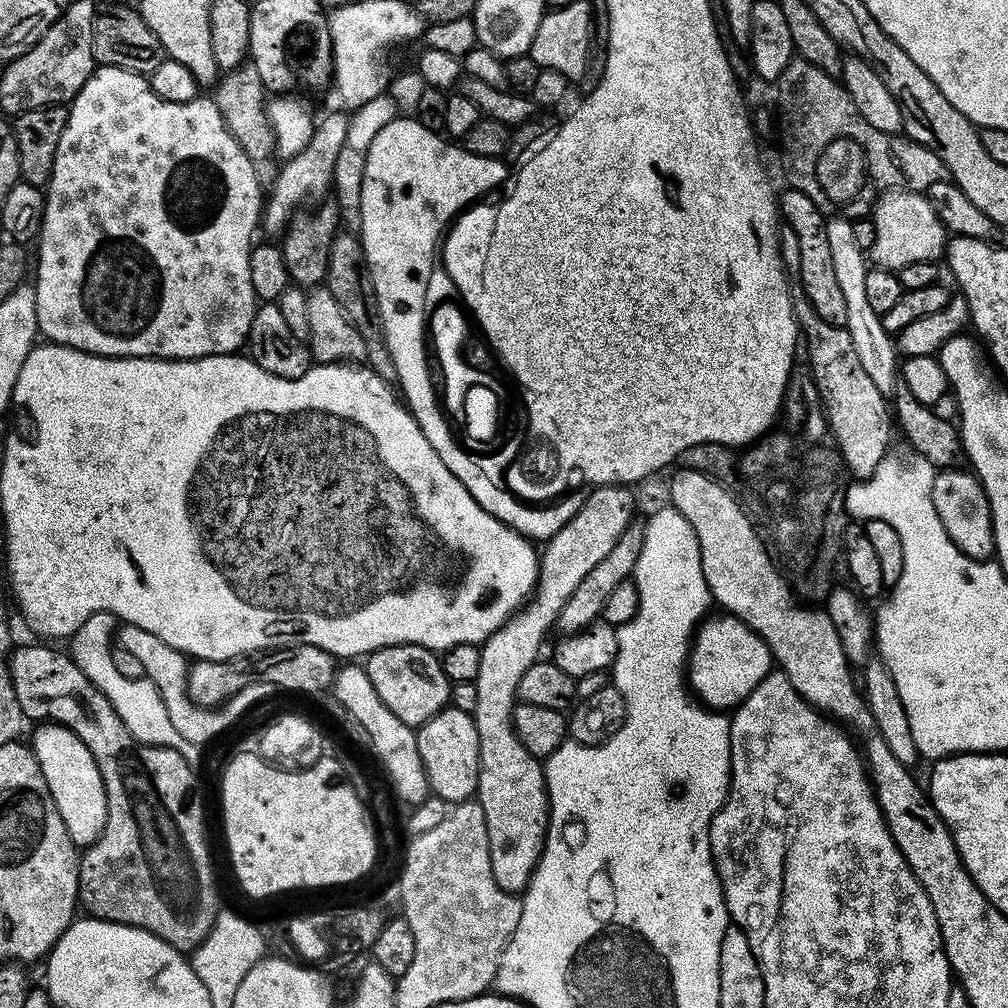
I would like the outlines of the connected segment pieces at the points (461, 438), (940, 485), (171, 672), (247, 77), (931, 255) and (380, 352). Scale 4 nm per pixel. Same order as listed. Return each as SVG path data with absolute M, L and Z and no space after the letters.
M423 424L420 429L422 434L426 434L430 446L434 446L438 458L446 462L446 470L450 470L450 474L454 474L454 478L458 478L458 482L462 482L466 490L470 490L470 498L474 498L474 502L478 502L478 506L482 506L486 514L498 518L498 522L510 526L533 542L547 542L554 534L558 534L558 530L562 530L562 526L566 526L566 522L570 522L570 518L574 518L574 514L578 514L578 510L584 505L585 493L578 492L579 490L569 491L563 498L548 502L544 508L533 506L532 509L527 509L516 504L519 496L506 487L505 473L500 471L491 476L487 466L479 460L479 456L487 448L505 443L501 436L488 436L488 428L484 428L484 432L468 432L468 424Z
M940 470L932 479L932 501L934 510L938 510L938 518L942 518L942 526L946 526L946 534L970 558L986 560L993 555L996 543L992 533L992 511L984 493L984 487L971 471Z
M124 624L119 629L118 644L130 650L142 662L145 677L151 679L154 686L161 692L162 700L166 704L166 711L170 714L170 720L178 730L178 734L196 745L204 746L207 740L222 735L231 724L239 722L243 712L250 711L259 700L264 702L269 699L268 688L254 688L250 685L240 693L234 694L215 710L200 708L188 697L186 657L183 652L174 650L174 646L166 646L166 642L162 642L162 638L158 638L158 634L150 634L150 630L142 630L133 624Z
M251 62L242 63L229 72L223 73L217 79L214 91L216 91L214 93L216 105L229 134L235 138L238 146L242 146L242 150L246 150L261 181L274 181L278 173L278 164L272 161L272 156L277 155L276 135L268 117L268 104L266 99L264 100L266 89L262 82L262 74L258 74L258 70Z
M903 190L883 193L874 211L870 218L876 224L876 237L874 246L868 250L868 258L875 267L899 270L910 263L936 262L945 255L946 229L925 193Z
M341 231L332 240L328 255L326 287L330 290L330 294L334 294L338 306L342 306L342 310L348 316L348 321L352 323L354 330L358 330L358 334L362 334L362 342L366 342L367 365L383 380L393 381L395 369L392 367L392 355L384 337L378 298L359 235L352 233L351 236L350 233Z

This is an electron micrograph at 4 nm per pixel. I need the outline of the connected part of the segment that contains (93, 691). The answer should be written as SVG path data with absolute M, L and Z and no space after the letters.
M28 644L25 648L17 647L11 653L8 662L8 673L14 686L14 694L18 698L18 706L22 706L25 717L29 721L51 722L61 724L64 728L70 728L86 742L90 754L94 754L94 762L98 762L98 770L102 774L102 782L106 790L106 826L102 834L94 843L87 845L79 853L80 857L80 895L79 903L82 905L89 917L97 920L109 920L115 924L125 924L131 928L141 928L166 942L171 948L176 948L182 954L192 954L204 939L211 934L215 926L216 916L222 911L220 896L216 893L216 876L212 873L212 856L208 853L208 836L204 833L204 796L200 793L200 784L196 781L197 769L187 764L186 758L176 749L167 748L164 745L144 744L136 740L134 734L123 724L122 718L114 710L110 701L87 680L86 674L82 672L72 660L67 651L55 652L44 644Z

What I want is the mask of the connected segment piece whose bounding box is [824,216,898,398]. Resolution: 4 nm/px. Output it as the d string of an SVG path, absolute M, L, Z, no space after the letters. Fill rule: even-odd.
M832 216L824 225L826 238L830 245L830 258L834 262L834 274L838 277L838 287L846 297L846 322L844 327L854 342L858 353L858 362L862 370L873 379L878 392L886 398L891 397L898 383L898 344L884 328L881 313L875 312L866 299L866 274L870 264L866 259L865 249L858 246L854 239L852 220L842 216ZM897 360L897 364L896 364Z

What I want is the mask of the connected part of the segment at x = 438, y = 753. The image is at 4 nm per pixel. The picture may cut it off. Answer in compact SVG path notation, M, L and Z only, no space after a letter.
M451 706L442 709L438 714L434 714L434 718L430 718L416 729L416 741L418 754L422 754L422 766L426 770L428 787L435 795L437 792L442 799L449 800L449 805L452 806L476 796L480 759L478 758L478 726L471 712L463 712Z

